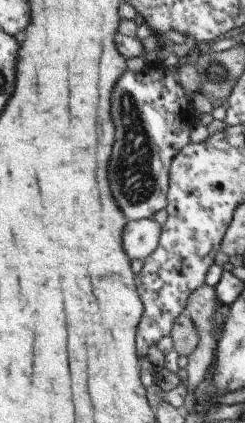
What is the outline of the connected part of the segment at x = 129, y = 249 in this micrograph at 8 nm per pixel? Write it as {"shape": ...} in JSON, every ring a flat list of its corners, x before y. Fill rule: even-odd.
{"shape":[[153,218,129,222,123,232,123,248,131,256,131,260,139,258,144,261,157,250,162,232,163,225]]}

